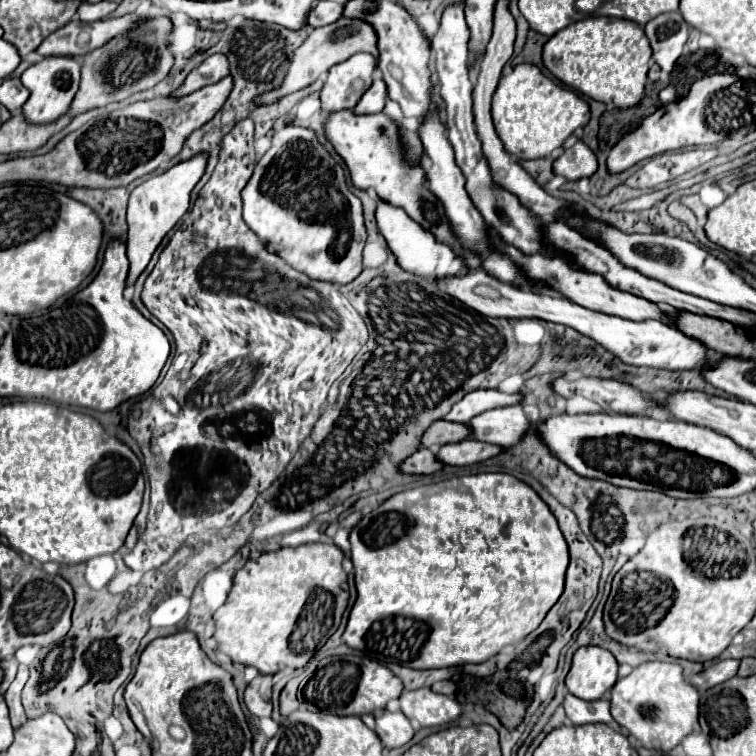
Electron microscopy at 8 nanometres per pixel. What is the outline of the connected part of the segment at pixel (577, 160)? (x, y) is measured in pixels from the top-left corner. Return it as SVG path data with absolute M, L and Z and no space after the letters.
M578 140L572 148L564 150L564 154L554 160L554 174L564 176L566 180L580 180L580 178L588 178L596 172L598 162L594 152L582 142Z

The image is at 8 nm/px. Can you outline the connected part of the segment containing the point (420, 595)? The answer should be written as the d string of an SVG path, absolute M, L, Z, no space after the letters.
M486 472L474 476L462 476L444 480L430 486L420 486L414 490L406 490L394 494L376 510L366 514L350 532L352 544L352 564L354 564L354 582L358 590L358 600L352 608L346 632L342 640L354 648L364 652L368 658L382 662L382 664L400 664L418 670L426 668L448 668L448 666L462 666L462 664L480 664L496 656L504 646L522 642L530 632L534 632L548 610L558 602L564 590L564 576L570 562L568 544L560 534L558 522L550 508L542 502L542 498L524 482L516 480L507 473Z

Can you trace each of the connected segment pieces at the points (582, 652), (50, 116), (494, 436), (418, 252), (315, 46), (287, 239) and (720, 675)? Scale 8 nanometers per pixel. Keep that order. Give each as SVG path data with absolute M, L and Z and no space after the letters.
M582 646L572 658L566 686L582 700L598 700L616 684L616 680L618 662L614 654L598 646Z
M46 56L38 64L32 64L20 76L22 84L30 90L30 98L22 108L26 118L38 124L46 124L66 114L66 110L70 108L70 102L74 100L74 94L78 92L78 78L80 78L80 66L74 56Z
M520 404L514 406L504 406L504 408L494 408L486 410L486 414L474 416L470 422L470 438L478 442L488 442L496 446L512 446L522 438L522 434L528 430L528 418L522 412Z
M380 202L378 212L376 212L376 220L378 220L378 230L386 238L390 250L396 254L396 260L404 270L414 272L418 276L424 276L426 280L466 274L462 260L448 246L434 242L434 236L428 230L422 230L422 226L418 226L418 222L408 218L402 208L386 206L386 202Z
M340 18L338 22L332 22L328 26L322 26L322 28L312 30L308 34L308 38L304 40L304 44L298 50L294 50L294 56L290 58L288 70L286 70L280 86L274 88L274 90L268 90L268 92L258 94L254 98L254 106L270 106L270 104L276 104L284 96L288 96L292 92L298 92L298 90L302 90L306 86L310 86L316 78L320 78L322 74L326 74L334 64L340 64L340 62L348 60L356 52L370 52L370 54L378 56L378 50L376 50L376 34L374 34L374 30L370 30L370 26L366 26L366 22L354 20L354 18Z
M284 126L272 136L270 150L258 160L252 178L242 190L244 222L262 240L266 250L278 254L288 266L306 274L312 280L326 280L332 284L348 284L360 272L362 248L366 242L366 228L362 218L362 202L352 194L342 162L328 152L316 136L300 126Z
M722 660L722 662L718 662L716 666L712 666L712 668L700 672L700 674L692 676L690 682L692 682L694 686L698 686L700 690L702 690L702 688L708 690L708 688L712 688L712 686L718 686L718 684L722 684L722 682L734 678L736 672L738 672L738 666L740 666L740 660Z

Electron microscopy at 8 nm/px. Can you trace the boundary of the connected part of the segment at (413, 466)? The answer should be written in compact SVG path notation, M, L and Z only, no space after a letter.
M422 448L398 464L398 470L402 474L432 474L440 468L442 464L434 458L434 452L422 450Z

